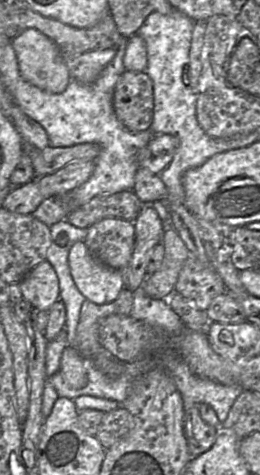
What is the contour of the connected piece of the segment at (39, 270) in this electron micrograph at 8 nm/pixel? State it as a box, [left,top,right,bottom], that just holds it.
[19,260,59,311]

